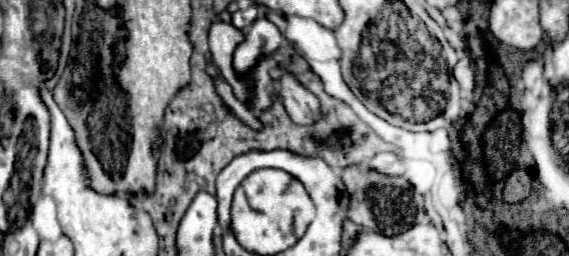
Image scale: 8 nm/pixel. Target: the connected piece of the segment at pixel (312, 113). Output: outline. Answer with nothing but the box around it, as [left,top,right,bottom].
[279,75,321,125]

